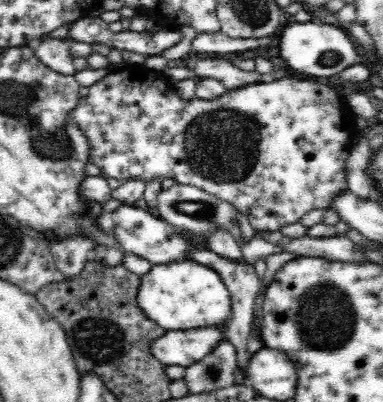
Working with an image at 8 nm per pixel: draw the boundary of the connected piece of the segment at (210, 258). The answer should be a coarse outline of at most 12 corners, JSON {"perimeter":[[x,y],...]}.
{"perimeter":[[206,248],[184,254],[186,262],[214,270],[232,298],[226,340],[238,372],[250,386],[248,350],[258,278],[246,262],[220,260]]}

